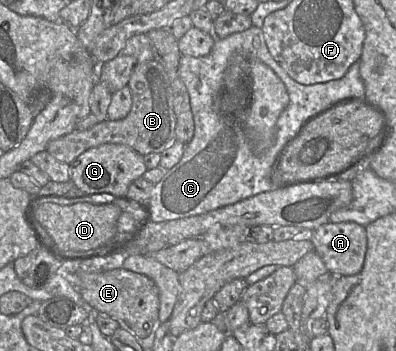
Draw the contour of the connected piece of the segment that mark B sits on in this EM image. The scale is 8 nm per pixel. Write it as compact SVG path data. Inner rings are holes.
M155 59L137 63L132 70L128 86L131 90L132 106L125 118L107 118L89 129L74 130L51 140L46 150L57 160L70 164L87 149L105 143L126 145L143 156L149 153L162 153L169 148L177 140L176 116L173 109L173 89L165 68Z

